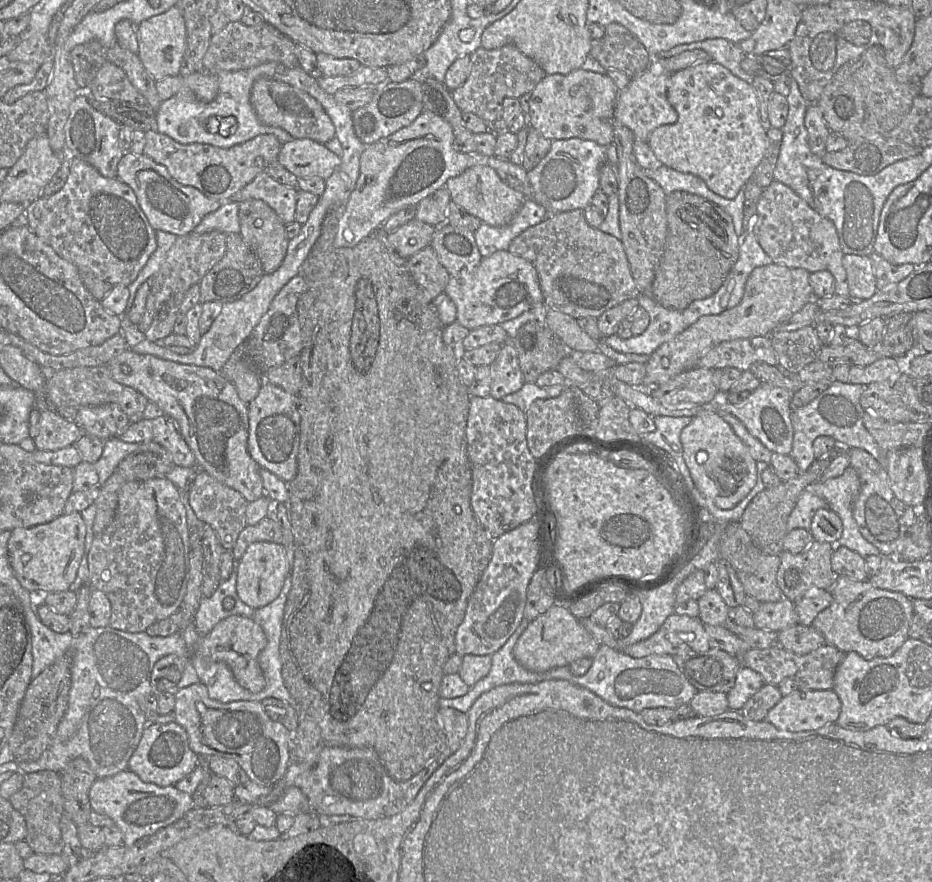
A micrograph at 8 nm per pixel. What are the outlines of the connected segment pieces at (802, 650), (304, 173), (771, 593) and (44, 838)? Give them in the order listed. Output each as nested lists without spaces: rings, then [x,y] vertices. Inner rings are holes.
[[[797,623],[778,632],[778,645],[797,655],[806,655],[825,645],[825,639],[813,626]]]
[[[293,138],[281,146],[277,162],[297,178],[317,176],[326,180],[341,158],[324,144],[307,138]]]
[[[729,522],[723,525],[719,556],[720,559],[727,560],[732,565],[746,595],[755,598],[760,603],[777,602],[782,599],[782,591],[777,584],[780,556],[766,554],[757,548],[740,522]]]
[[[41,770],[24,774],[22,787],[10,796],[9,801],[26,821],[27,834],[24,841],[32,850],[39,854],[61,855],[63,841],[60,819],[64,808],[60,773]]]

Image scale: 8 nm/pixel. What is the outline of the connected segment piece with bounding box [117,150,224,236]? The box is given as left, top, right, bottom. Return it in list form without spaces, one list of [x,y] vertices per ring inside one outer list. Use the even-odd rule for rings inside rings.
[[[125,151],[117,166],[117,177],[129,185],[151,227],[177,236],[189,234],[204,216],[216,211],[224,201],[206,197],[198,189],[176,181],[167,168],[144,154]]]

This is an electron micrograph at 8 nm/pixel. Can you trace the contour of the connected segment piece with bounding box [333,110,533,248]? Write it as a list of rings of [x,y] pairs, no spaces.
[[[424,110],[410,125],[367,145],[360,156],[360,173],[355,188],[343,206],[333,240],[335,248],[353,247],[363,238],[380,230],[394,213],[417,203],[435,190],[444,187],[448,179],[458,176],[475,165],[493,168],[512,189],[533,200],[533,189],[527,171],[509,159],[464,153],[454,147],[450,124],[439,115]]]

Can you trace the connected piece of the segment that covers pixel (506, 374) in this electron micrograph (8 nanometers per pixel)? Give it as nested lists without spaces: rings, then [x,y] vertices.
[[[511,341],[502,344],[498,356],[491,364],[492,383],[490,395],[501,399],[518,391],[525,383],[517,351]]]

